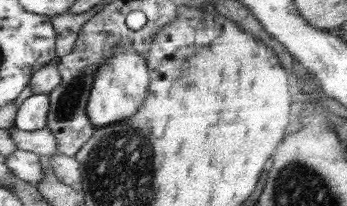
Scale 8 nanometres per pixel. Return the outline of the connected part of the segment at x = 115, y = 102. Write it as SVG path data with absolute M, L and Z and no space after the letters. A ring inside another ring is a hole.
M120 47L112 49L112 55L100 65L98 73L94 75L92 91L86 102L87 115L96 129L109 126L109 124L125 118L131 118L138 113L138 109L146 100L146 93L149 92L151 84L149 72L147 61L136 51L132 51L132 49L122 51Z

